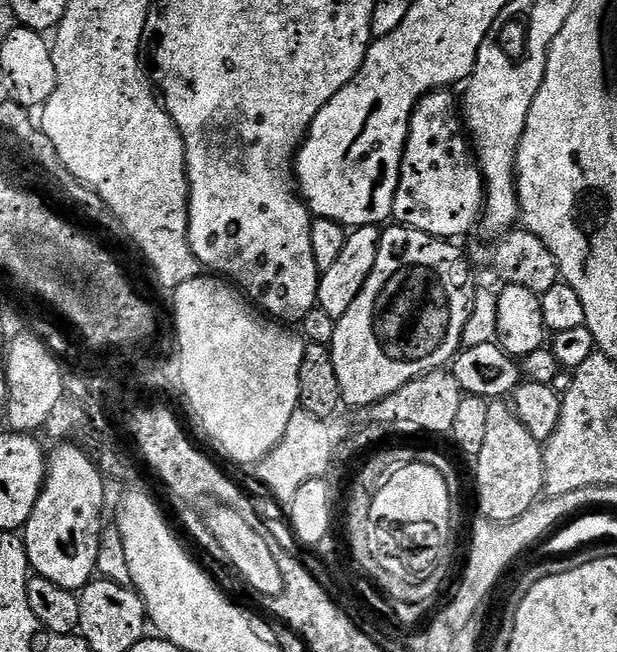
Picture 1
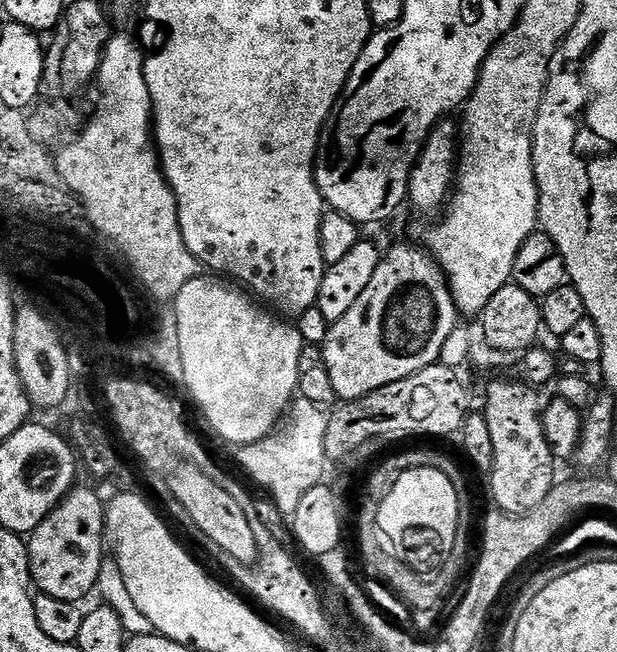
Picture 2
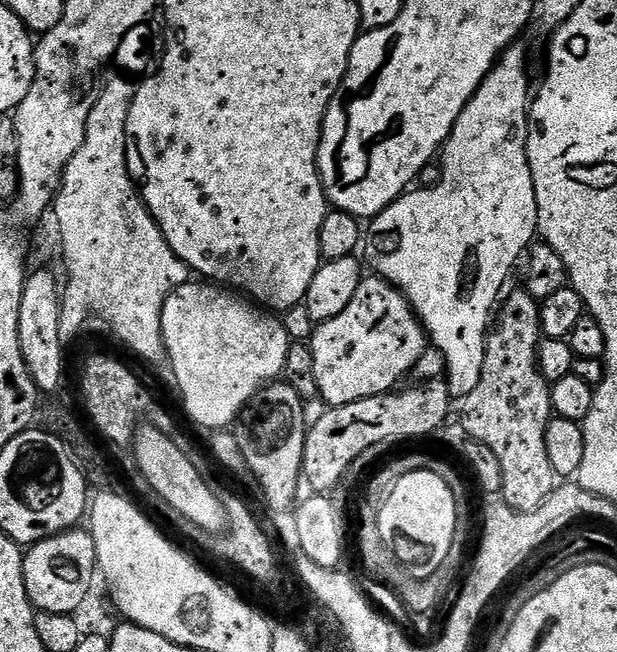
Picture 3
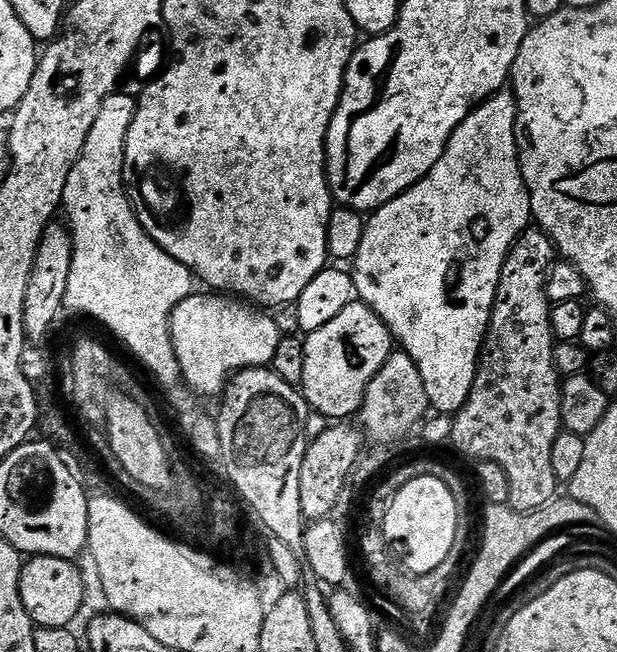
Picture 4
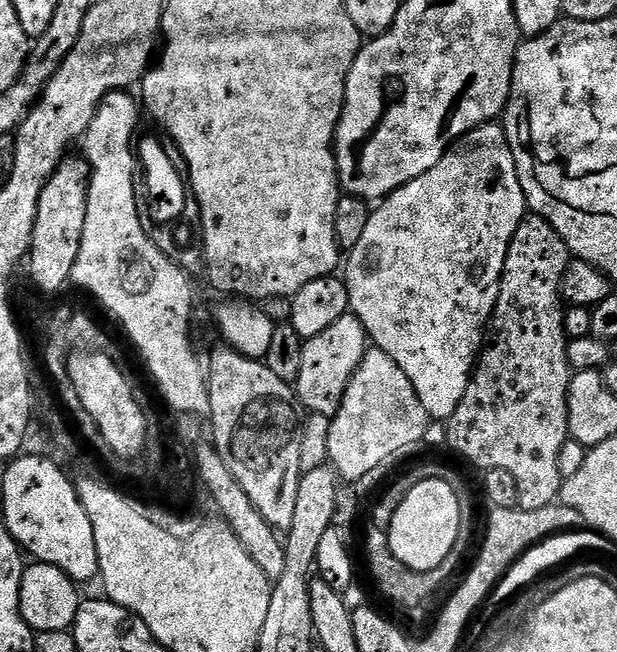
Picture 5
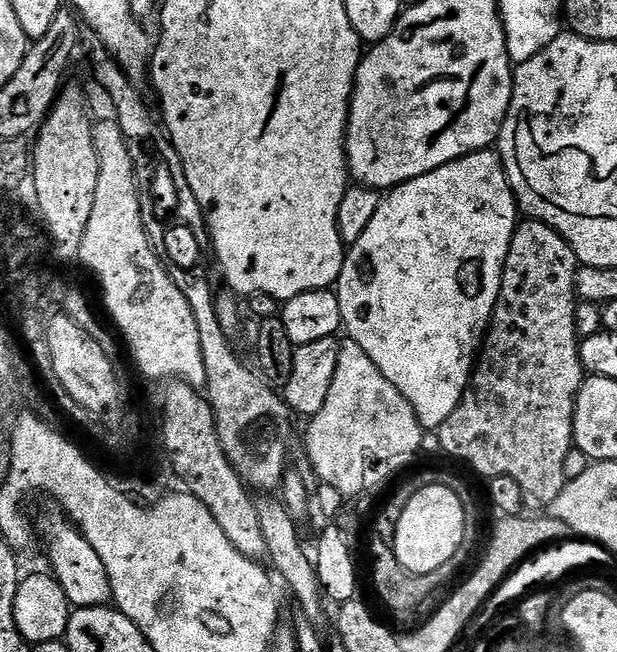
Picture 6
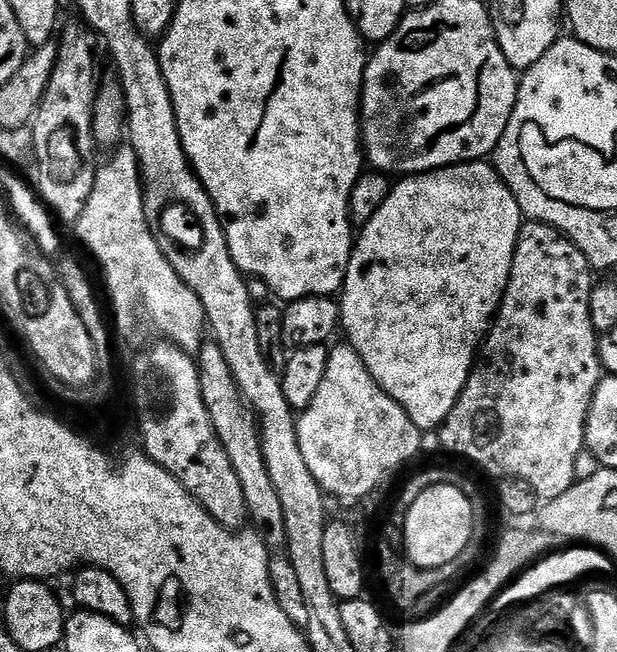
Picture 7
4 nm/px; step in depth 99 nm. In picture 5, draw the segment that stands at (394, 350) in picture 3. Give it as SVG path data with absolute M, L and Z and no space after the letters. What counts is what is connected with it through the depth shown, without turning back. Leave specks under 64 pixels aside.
M351 314L338 318L338 322L322 330L322 334L305 340L302 350L302 370L298 370L298 378L294 385L296 397L300 399L301 405L314 415L329 418L335 416L346 394L346 386L350 378L354 378L369 347L368 331L357 316Z

